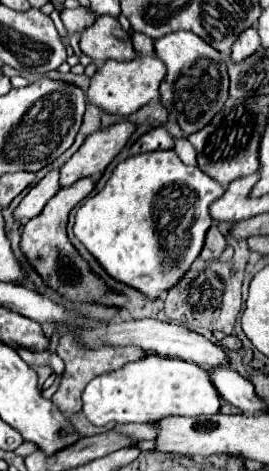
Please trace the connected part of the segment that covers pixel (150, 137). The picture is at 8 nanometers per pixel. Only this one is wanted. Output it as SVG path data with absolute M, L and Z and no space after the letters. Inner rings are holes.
M161 126L155 128L151 132L147 132L145 136L141 136L135 144L133 144L133 154L143 154L143 152L155 152L155 150L173 150L173 138L171 134Z

